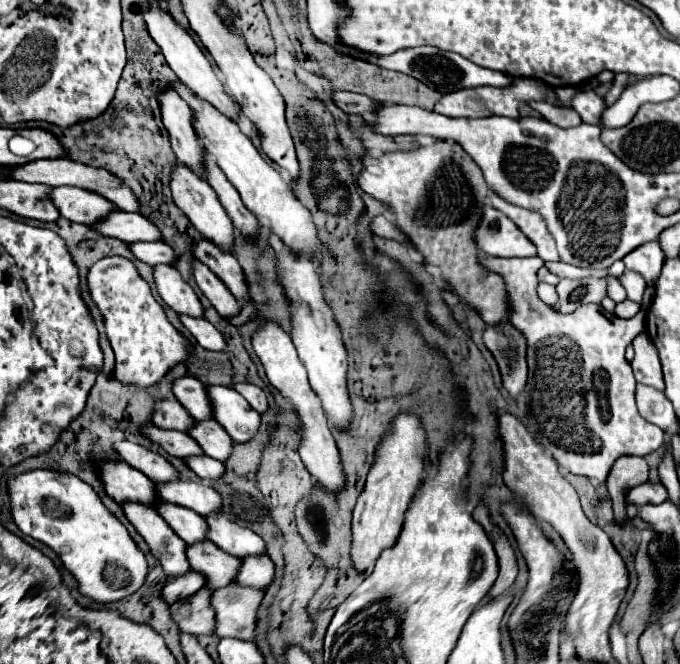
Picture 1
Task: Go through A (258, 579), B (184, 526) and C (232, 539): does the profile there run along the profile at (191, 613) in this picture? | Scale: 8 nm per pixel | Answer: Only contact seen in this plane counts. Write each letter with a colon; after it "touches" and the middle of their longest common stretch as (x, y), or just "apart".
A: apart
B: apart
C: apart

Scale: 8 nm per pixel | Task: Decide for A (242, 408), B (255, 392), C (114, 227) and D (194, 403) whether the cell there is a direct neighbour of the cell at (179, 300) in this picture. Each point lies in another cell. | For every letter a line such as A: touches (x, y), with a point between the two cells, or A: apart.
A: apart
B: apart
C: apart
D: apart

